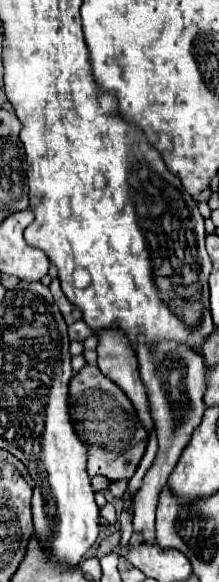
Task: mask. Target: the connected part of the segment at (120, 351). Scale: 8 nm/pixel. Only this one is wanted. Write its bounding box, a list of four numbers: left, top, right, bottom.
[98,330,152,432]

